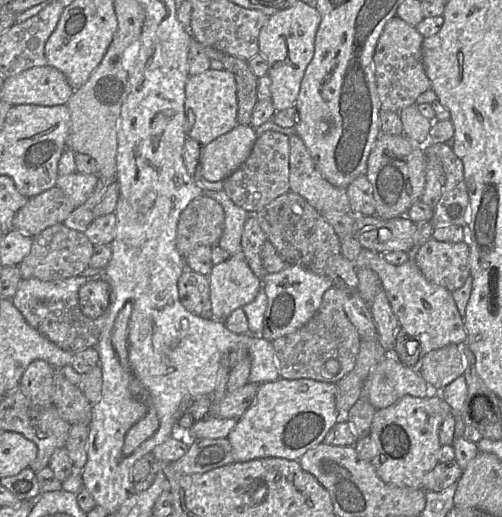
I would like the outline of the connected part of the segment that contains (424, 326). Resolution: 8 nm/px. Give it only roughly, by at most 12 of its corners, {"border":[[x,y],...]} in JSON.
{"border":[[415,223],[403,265],[363,248],[356,269],[379,276],[400,327],[424,354],[463,345],[464,320],[452,292],[415,262],[432,238]]}

